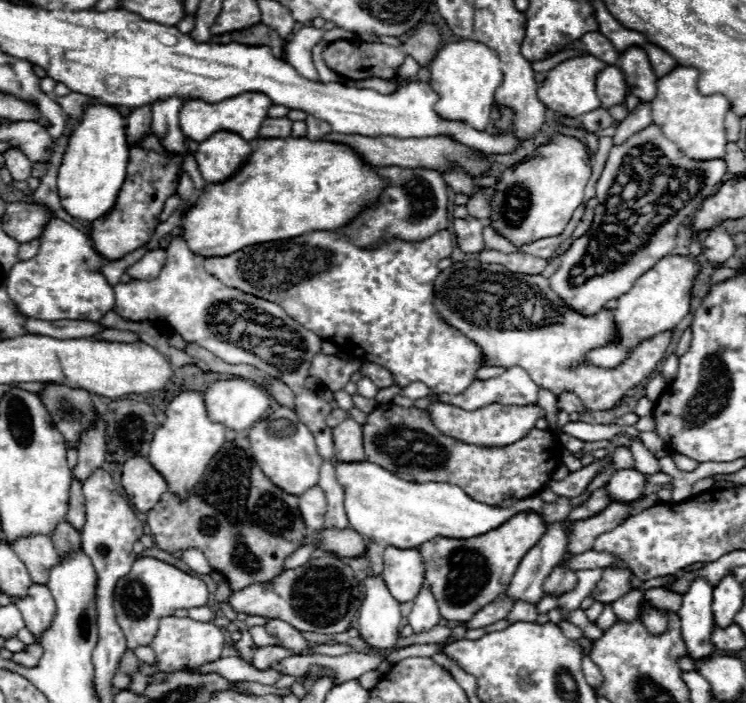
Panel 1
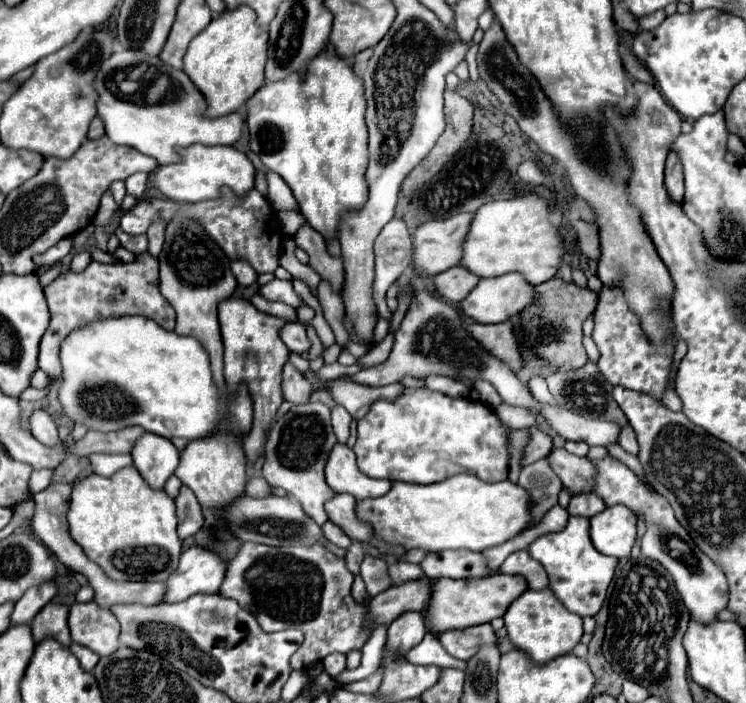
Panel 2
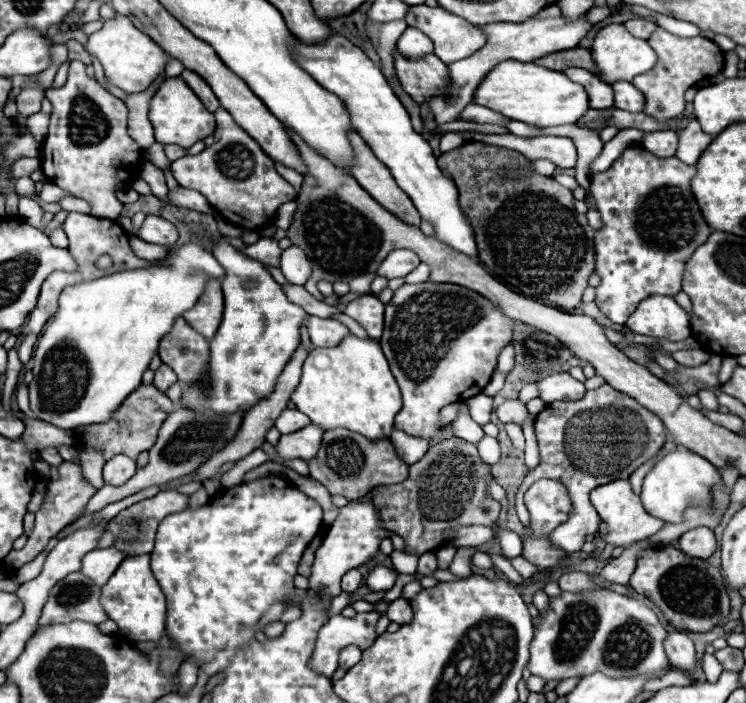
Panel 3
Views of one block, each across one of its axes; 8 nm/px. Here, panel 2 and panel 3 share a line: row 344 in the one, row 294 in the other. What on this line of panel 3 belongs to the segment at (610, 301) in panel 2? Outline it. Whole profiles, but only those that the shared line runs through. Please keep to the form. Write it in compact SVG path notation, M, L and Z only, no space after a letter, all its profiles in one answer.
M632 144L606 172L590 178L590 190L604 224L594 236L596 270L602 278L596 288L596 304L612 322L624 324L648 296L674 296L682 290L686 260L710 236L710 226L690 188L694 174L696 166L676 160L676 156L660 158L640 144Z

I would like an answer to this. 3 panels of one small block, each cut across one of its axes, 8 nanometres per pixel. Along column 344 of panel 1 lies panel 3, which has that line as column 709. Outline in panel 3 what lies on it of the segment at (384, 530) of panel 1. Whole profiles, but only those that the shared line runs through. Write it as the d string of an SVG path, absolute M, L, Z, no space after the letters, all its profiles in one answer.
M678 448L670 454L666 454L644 478L644 486L642 486L642 504L646 508L648 514L664 520L664 522L680 522L684 518L684 508L688 508L688 504L712 504L710 500L710 490L720 484L720 474L718 470L704 460L702 456L686 450L686 448Z

